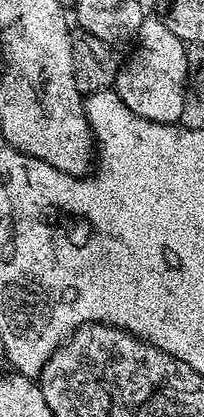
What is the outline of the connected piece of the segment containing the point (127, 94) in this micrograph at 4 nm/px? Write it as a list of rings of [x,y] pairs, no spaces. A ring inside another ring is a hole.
[[[145,16],[135,35],[138,50],[129,58],[129,63],[122,65],[117,72],[115,89],[117,94],[135,112],[135,116],[152,122],[182,121],[181,113],[185,110],[187,98],[187,46],[181,41],[159,16]]]

